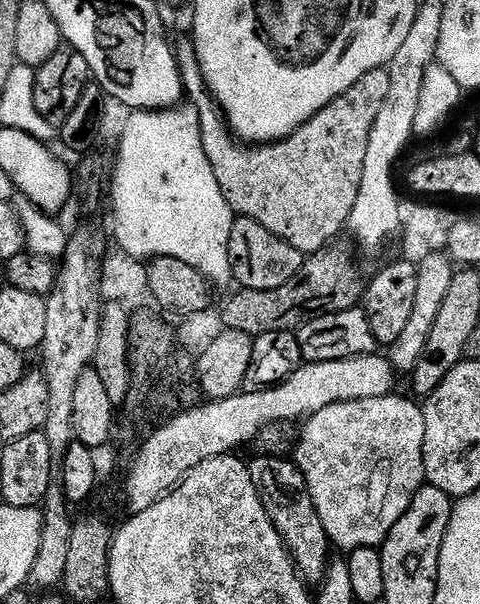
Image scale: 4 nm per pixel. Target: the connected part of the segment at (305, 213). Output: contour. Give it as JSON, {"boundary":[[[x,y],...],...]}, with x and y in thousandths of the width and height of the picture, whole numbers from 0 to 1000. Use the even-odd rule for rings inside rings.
{"boundary":[[[390,68],[375,78],[371,73],[363,86],[381,149],[394,159],[396,175],[406,179],[419,204],[419,240],[427,247],[427,260],[435,260],[435,273],[444,273],[444,293],[452,293],[452,306],[460,306],[460,320],[469,320],[469,333],[477,333],[492,358],[535,366],[535,373],[552,373],[560,386],[577,386],[585,399],[602,399],[602,406],[610,406],[610,412],[619,412],[633,425],[660,421],[673,409],[692,407],[704,397],[698,394],[717,387],[735,353],[735,339],[744,339],[769,227],[794,177],[810,162],[810,118],[777,114],[777,121],[760,121],[760,127],[752,127],[735,147],[710,154],[710,161],[677,174],[677,180],[663,184],[646,200],[598,228],[577,237],[508,240],[481,222],[465,182],[431,147],[404,70]]]}

